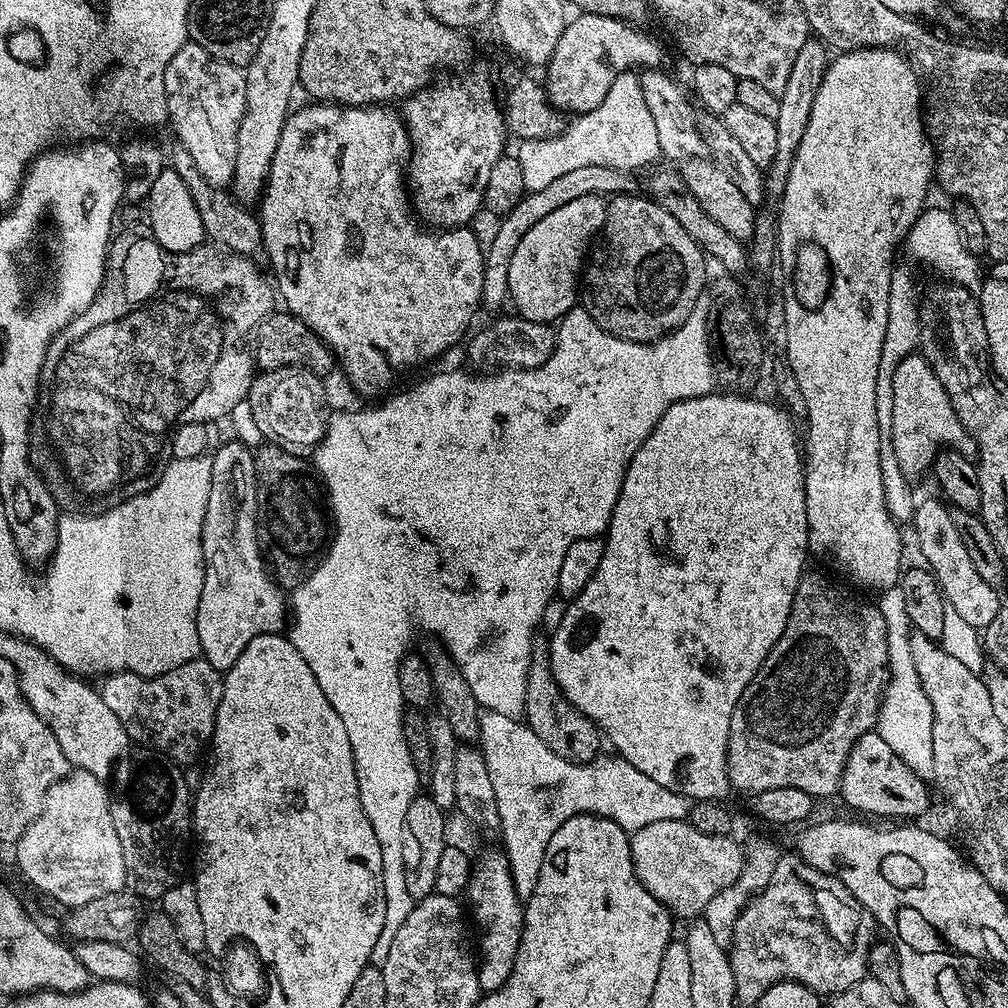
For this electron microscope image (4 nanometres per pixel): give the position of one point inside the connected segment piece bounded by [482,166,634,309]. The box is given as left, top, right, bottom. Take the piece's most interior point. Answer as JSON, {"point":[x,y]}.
{"point":[604,181]}

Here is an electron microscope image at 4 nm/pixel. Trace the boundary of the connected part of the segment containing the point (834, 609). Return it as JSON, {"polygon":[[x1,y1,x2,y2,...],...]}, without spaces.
{"polygon":[[812,570,805,571,804,575,800,577,796,593,794,594,794,602,790,610,790,618,786,618,786,630,780,636,779,642,772,647,770,654,762,662,762,666,758,670,758,674,754,674,754,678,750,682,750,686,746,686,746,690,742,690,742,698,738,698,738,706,734,706,734,714,730,718,730,734,728,735,728,783,733,789,736,788,740,792,752,792,751,794,758,794,762,790,782,790,782,786,794,786,794,790,806,790,806,794,810,794,813,798,820,798,820,796,835,797,840,790,840,779,844,773,846,766,846,758,850,754,850,750,854,746,854,742,858,742,858,738,862,738,862,734,873,731,876,726,876,720,880,716,880,702,884,695,885,688,888,687,888,621,887,615,883,616,878,609,872,604,867,604,864,600,855,600,852,596,843,596,830,581,824,576,819,576,818,573]]}

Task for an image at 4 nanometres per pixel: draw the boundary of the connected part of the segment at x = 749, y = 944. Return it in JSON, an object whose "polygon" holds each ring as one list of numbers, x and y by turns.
{"polygon":[[781,855,778,866,774,866,770,882,742,910,732,931,730,955,736,983,737,1005,755,1006,758,998,762,998,762,994,766,994,770,986,780,984,784,980,804,984,817,994,835,994,845,992,869,975,868,951,877,939,876,919,855,900,843,895,832,896,830,889,819,888,813,869,809,868,799,855,791,855]]}

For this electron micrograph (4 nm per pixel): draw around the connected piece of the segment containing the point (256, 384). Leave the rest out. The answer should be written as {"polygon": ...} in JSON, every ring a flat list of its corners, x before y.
{"polygon":[[279,368,273,372,261,371,255,377,248,391,246,409,252,415,252,424,268,440,276,440,277,445,287,446,292,450,304,450,300,448,315,449,316,445,324,440,328,429,330,411,328,412,328,392,324,389,325,381,313,372,304,368]]}

